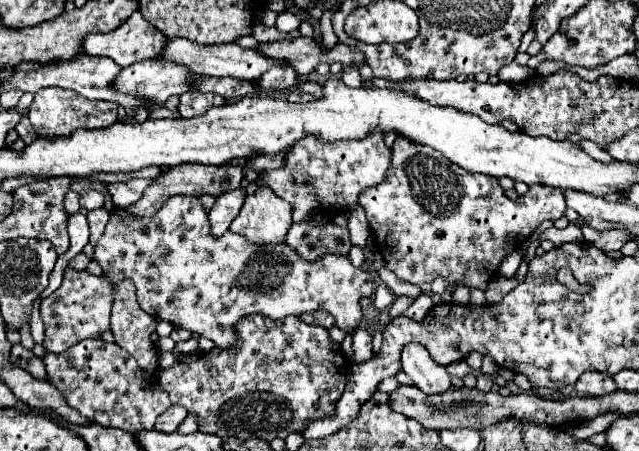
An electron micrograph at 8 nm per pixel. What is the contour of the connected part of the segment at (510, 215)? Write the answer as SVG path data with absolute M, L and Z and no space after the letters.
M398 137L392 145L392 169L388 169L388 177L384 177L384 181L380 185L374 185L372 189L366 189L362 195L360 195L360 207L366 211L366 217L368 217L368 223L370 223L370 229L374 231L374 243L376 243L376 249L382 253L384 261L386 261L386 267L390 271L394 271L398 275L398 279L404 279L416 287L422 289L422 293L430 295L430 297L436 297L430 289L432 281L436 277L442 277L446 283L448 283L448 301L450 301L450 295L454 291L454 287L458 285L464 285L468 289L482 289L486 291L488 289L488 283L494 279L494 275L498 273L498 267L500 263L516 249L520 249L524 245L524 241L534 233L536 227L540 227L544 221L556 221L558 217L564 215L564 209L566 209L566 201L564 201L564 195L560 189L552 189L552 187L546 187L546 185L532 185L528 189L526 195L520 195L516 201L508 199L504 195L504 189L498 185L498 179L496 177L488 177L484 173L470 173L458 165L454 165L452 161L448 161L442 153L436 153L436 149L428 149L424 145L412 145L412 141L408 141L406 137Z

